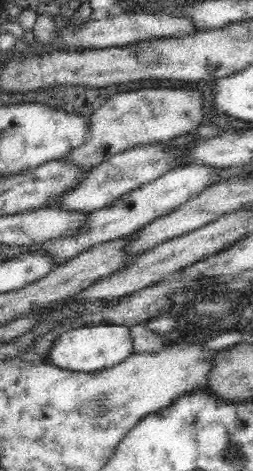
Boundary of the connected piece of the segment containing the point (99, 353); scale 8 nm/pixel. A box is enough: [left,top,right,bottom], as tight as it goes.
[49,324,133,373]

